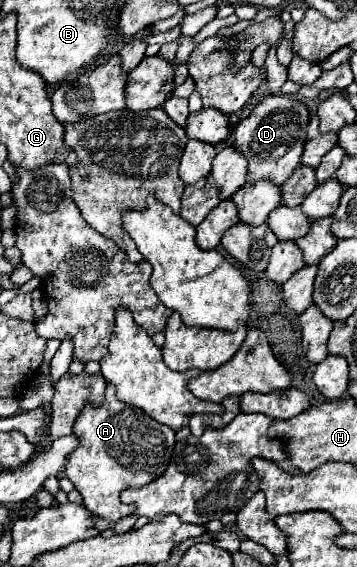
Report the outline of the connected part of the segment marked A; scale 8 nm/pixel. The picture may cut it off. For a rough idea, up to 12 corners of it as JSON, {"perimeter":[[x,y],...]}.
{"perimeter":[[119,401],[85,405],[65,475],[119,521],[125,489],[169,467],[175,431]]}

